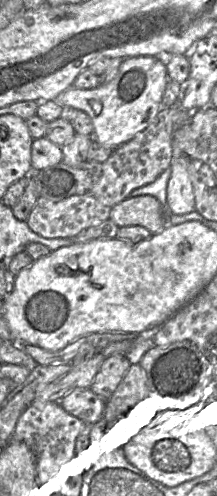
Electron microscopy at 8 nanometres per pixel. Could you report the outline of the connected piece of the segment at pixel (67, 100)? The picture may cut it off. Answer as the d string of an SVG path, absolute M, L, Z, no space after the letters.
M135 56L123 59L117 76L107 85L91 90L70 87L57 101L85 112L93 124L93 141L103 147L116 149L145 130L162 109L162 97L169 81L166 62L153 56Z

